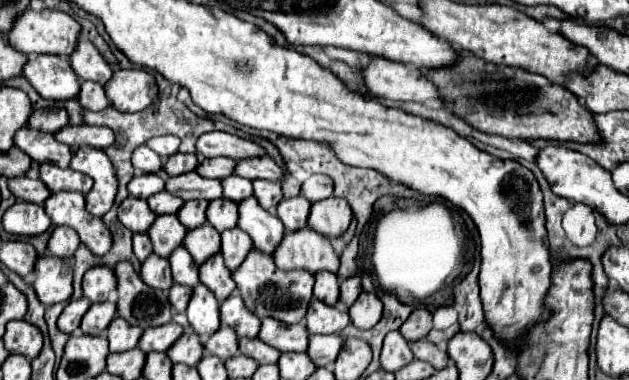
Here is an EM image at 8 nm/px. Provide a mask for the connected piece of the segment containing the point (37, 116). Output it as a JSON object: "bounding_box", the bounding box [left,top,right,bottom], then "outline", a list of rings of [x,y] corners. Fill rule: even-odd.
{"bounding_box":[27,107,67,133],"outline":[[[45,107],[45,109],[35,109],[29,115],[27,127],[37,129],[37,131],[45,131],[45,133],[55,133],[61,127],[67,125],[67,111],[61,107]]]}

